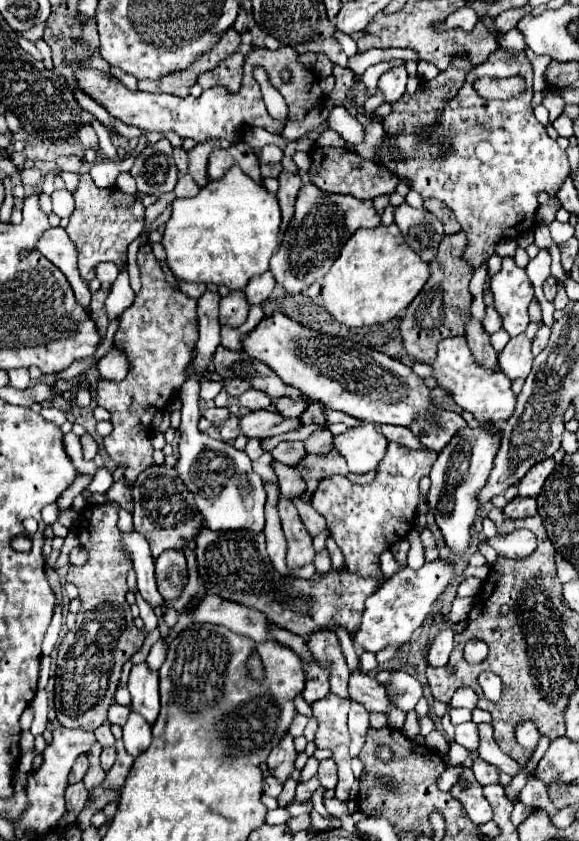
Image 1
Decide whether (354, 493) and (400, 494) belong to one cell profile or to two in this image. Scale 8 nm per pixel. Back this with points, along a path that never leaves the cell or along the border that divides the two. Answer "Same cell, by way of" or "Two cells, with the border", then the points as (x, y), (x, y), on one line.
Same cell, by way of (394, 504)

